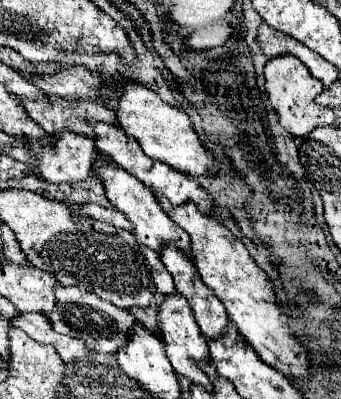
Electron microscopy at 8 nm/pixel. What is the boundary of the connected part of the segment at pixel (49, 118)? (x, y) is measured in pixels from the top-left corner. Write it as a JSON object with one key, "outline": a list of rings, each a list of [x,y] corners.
{"outline":[[[17,98],[27,114],[41,124],[41,128],[49,134],[69,130],[75,134],[93,136],[89,120],[101,120],[109,124],[117,124],[115,112],[109,108],[95,104],[95,102],[81,102],[81,100],[63,100],[63,98],[49,98],[49,100],[25,100]]]}

